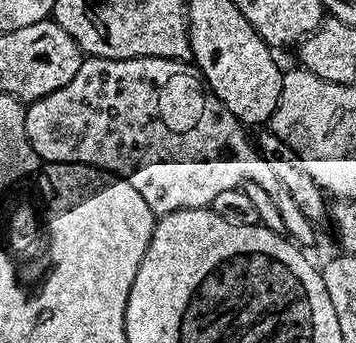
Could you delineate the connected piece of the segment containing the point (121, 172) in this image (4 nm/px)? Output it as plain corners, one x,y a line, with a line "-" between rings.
137,56
127,60
82,58
78,62
76,73
71,75
66,83
61,84
59,89
46,93
41,99
32,100
25,107
25,136
31,149
37,154
38,160
45,163
82,163
88,167
97,167
101,171
108,171
110,175
116,175
117,178
127,181
131,185
131,189
136,189
139,197
143,197
143,201
147,201
154,217
175,213
179,209
209,207
215,201
215,197
219,197
219,193
236,187
244,188
246,183
254,183
259,185
259,189
263,189
263,193
267,193
267,197
274,199
279,213
283,216
284,234
302,248
309,249
309,246
317,239
318,228
311,221
307,221
307,217
299,209
299,204
291,198
291,193
287,193
283,181
279,181
279,176
272,171
271,165
267,165
265,158
251,142
250,136
249,139
245,136
247,131
242,122
212,94
200,74
193,71
193,75
189,71
173,71
176,67
179,67
178,60
164,59
159,56

